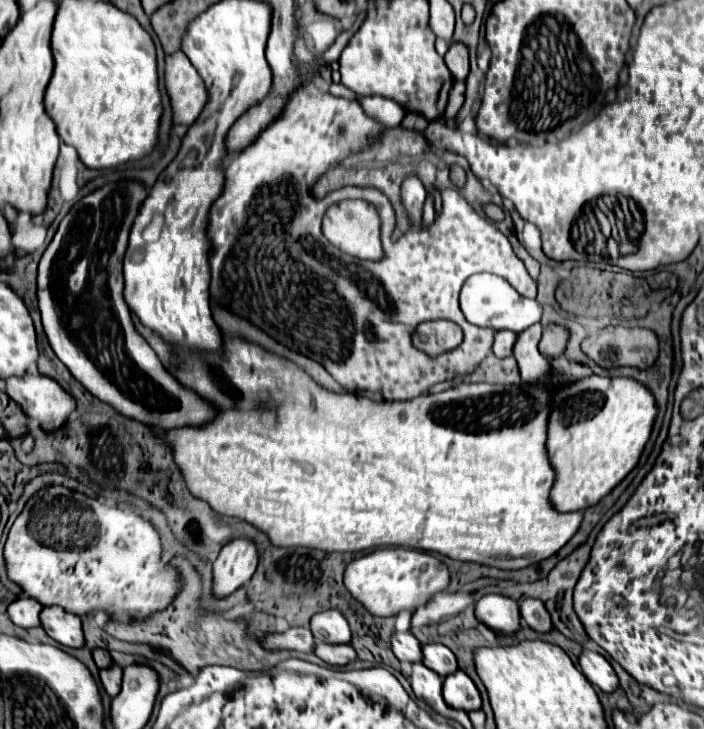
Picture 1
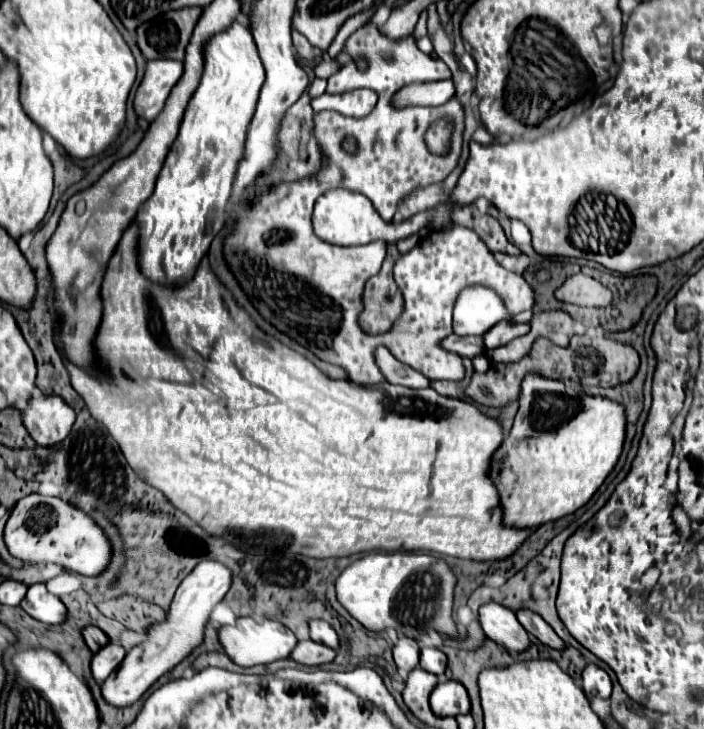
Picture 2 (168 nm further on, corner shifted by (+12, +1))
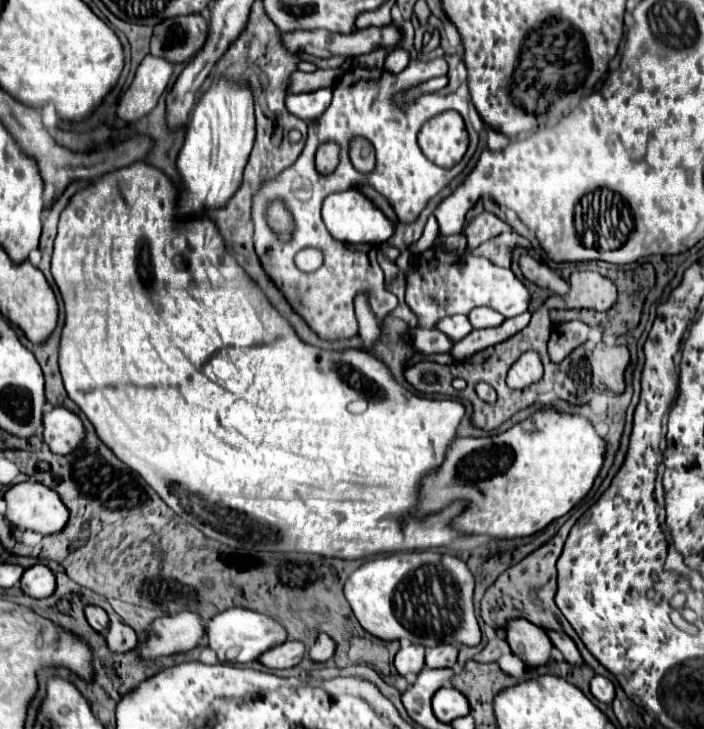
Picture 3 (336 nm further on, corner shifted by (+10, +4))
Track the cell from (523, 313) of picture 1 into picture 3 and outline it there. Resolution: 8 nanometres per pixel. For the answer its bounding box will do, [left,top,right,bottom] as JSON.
[438,315,474,341]

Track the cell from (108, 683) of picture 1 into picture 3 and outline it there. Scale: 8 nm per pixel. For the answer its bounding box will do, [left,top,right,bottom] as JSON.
[104,623,138,653]

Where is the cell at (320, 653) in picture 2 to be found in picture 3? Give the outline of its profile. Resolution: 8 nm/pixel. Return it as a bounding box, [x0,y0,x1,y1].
[258,641,306,669]

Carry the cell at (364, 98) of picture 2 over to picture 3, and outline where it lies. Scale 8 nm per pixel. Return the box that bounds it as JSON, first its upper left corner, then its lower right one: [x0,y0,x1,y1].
[286,89,332,121]

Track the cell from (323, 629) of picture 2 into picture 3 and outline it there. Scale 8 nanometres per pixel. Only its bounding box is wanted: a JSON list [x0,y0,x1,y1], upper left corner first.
[308,633,336,663]

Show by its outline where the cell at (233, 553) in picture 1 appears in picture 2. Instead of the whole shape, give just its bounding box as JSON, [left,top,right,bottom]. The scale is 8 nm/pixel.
[102,560,232,706]

